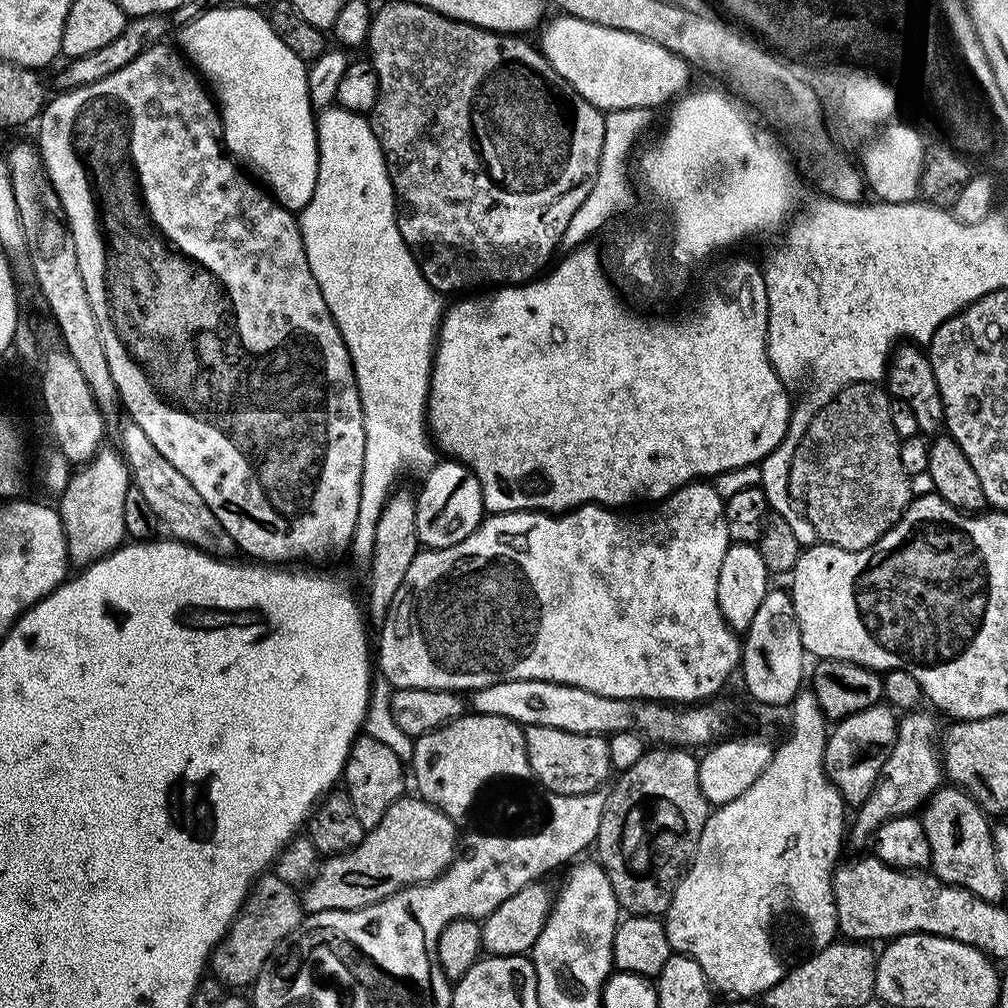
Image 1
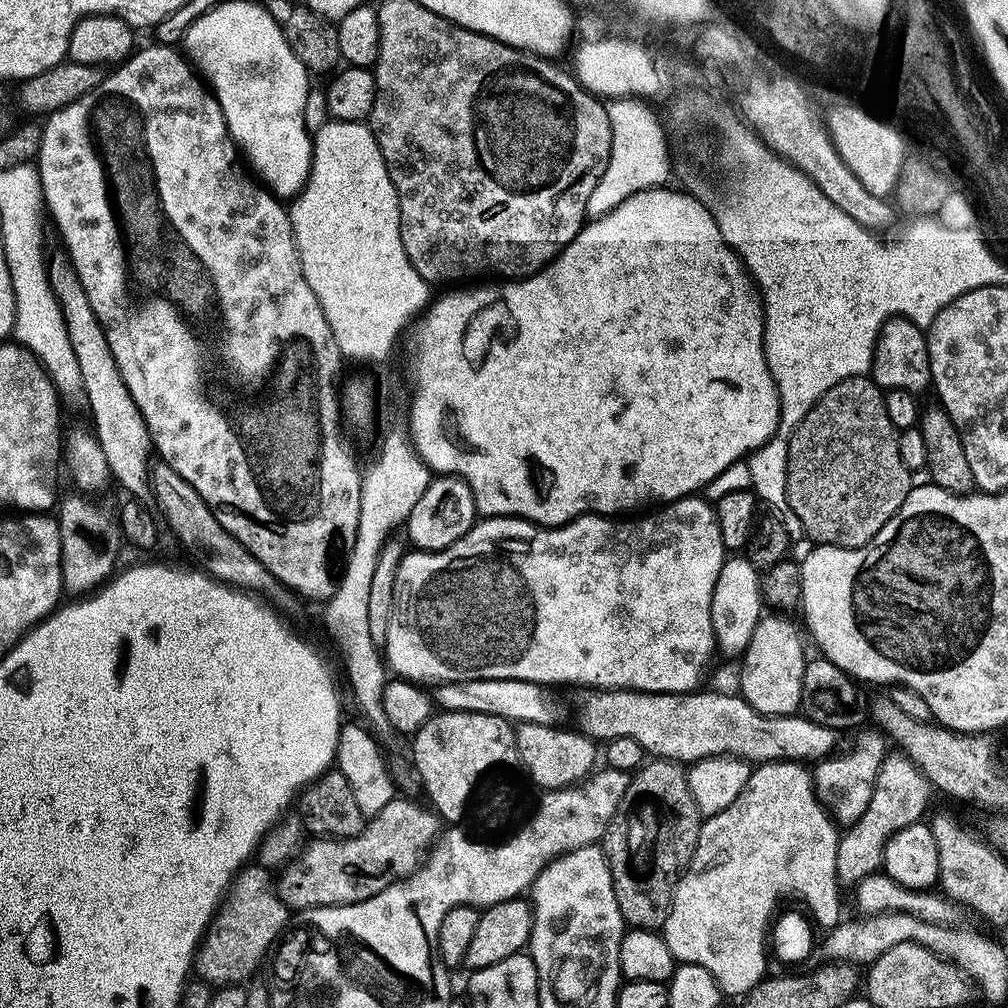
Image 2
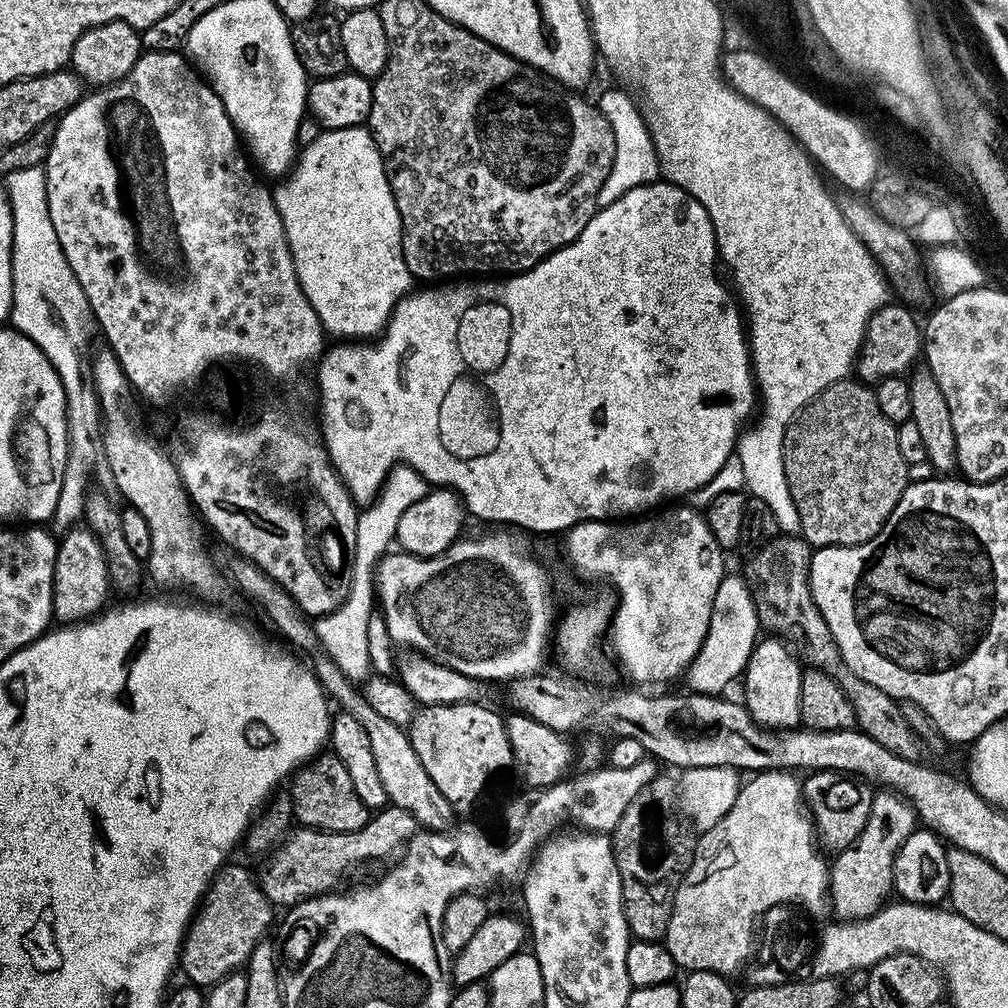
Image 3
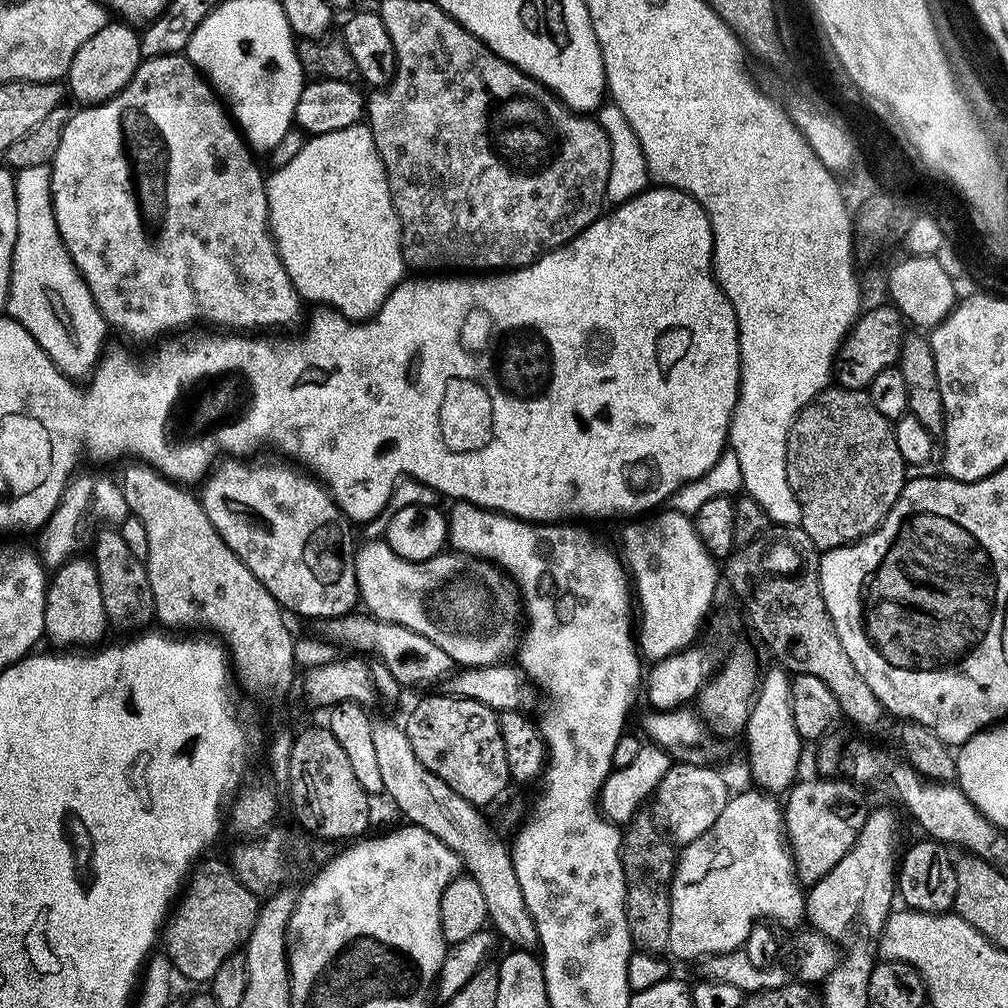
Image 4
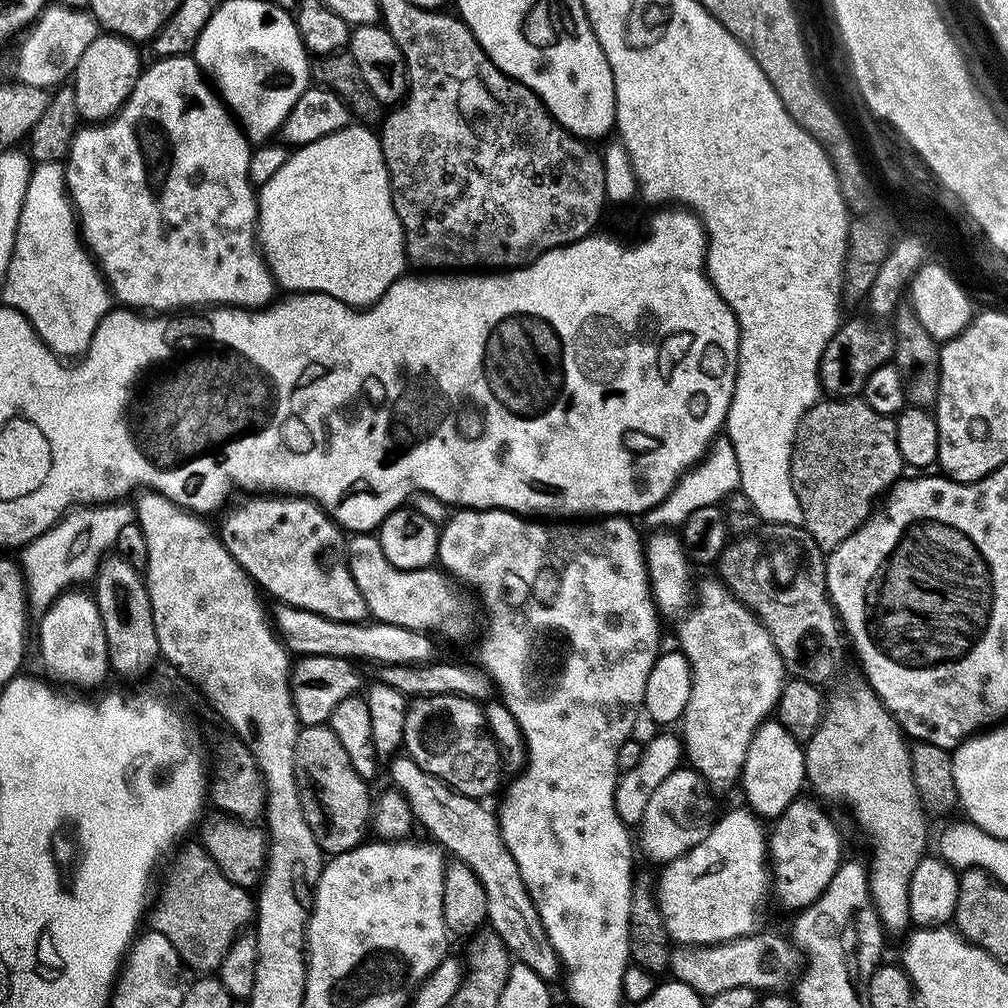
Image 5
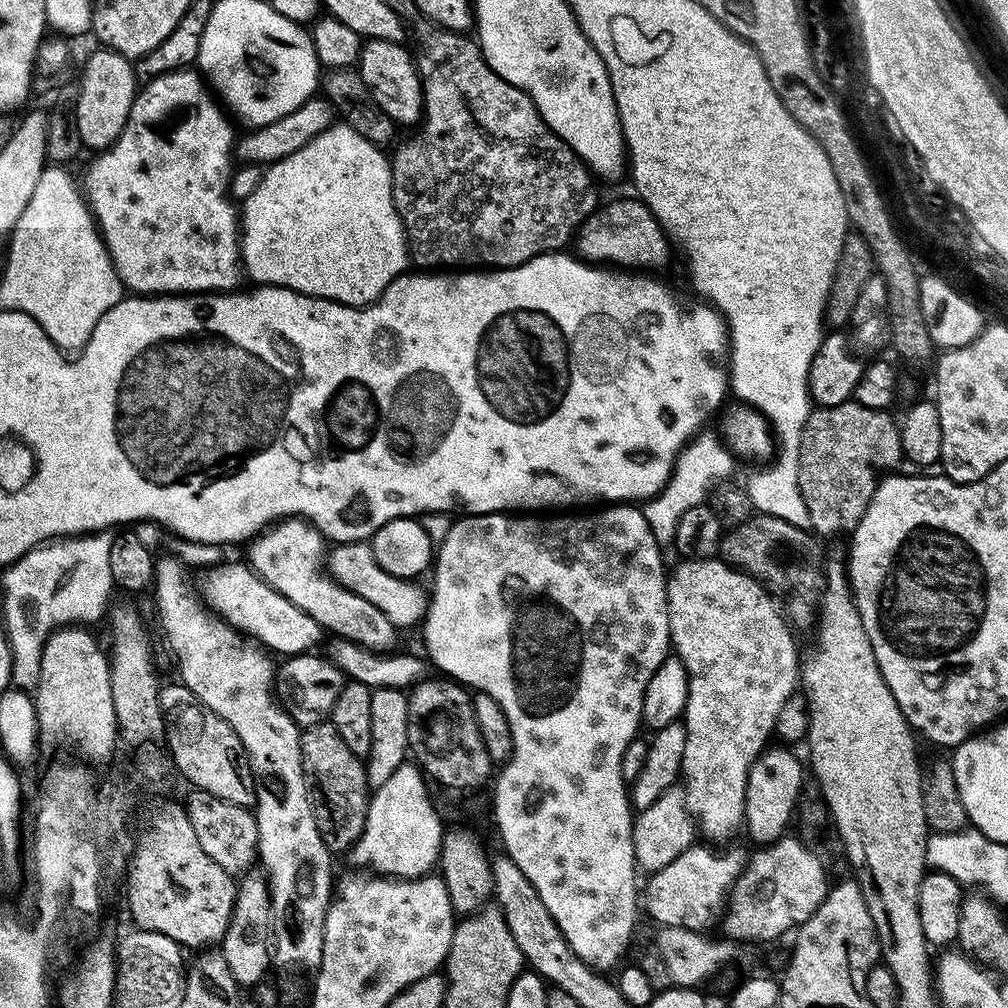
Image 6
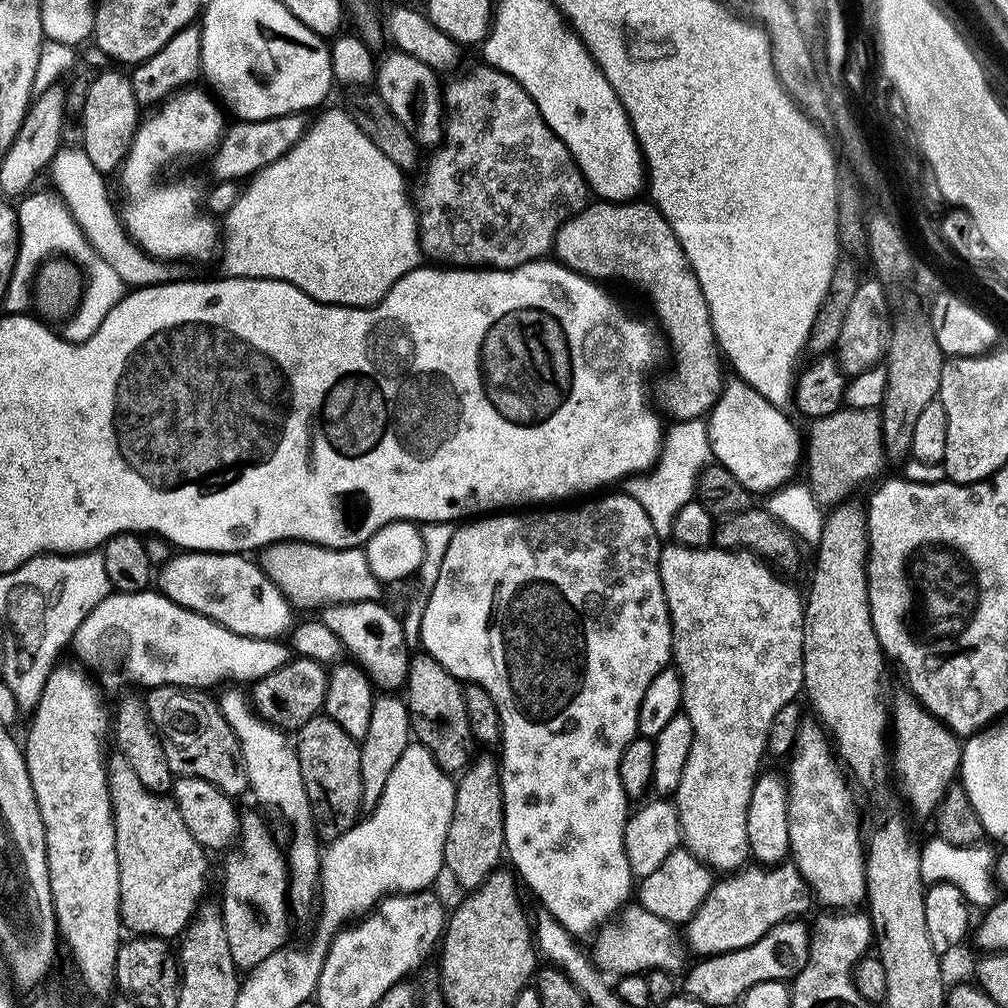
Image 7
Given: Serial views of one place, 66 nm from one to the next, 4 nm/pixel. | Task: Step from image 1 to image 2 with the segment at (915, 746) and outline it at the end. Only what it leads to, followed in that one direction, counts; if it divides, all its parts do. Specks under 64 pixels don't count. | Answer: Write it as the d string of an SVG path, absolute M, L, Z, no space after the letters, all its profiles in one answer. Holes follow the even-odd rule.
M889 751L878 770L870 806L866 806L866 811L862 818L858 818L858 822L843 829L836 855L837 877L845 885L852 886L863 876L873 875L884 863L884 847L888 839L906 826L921 823L925 819L924 811L928 808L931 796L934 796L934 789L920 767L903 752Z

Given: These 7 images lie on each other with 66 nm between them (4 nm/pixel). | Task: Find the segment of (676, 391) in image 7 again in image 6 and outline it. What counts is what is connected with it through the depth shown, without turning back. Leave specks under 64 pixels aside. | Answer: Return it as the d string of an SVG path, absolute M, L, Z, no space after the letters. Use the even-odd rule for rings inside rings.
M638 198L601 203L574 237L575 251L585 261L597 265L619 266L624 270L656 270L668 260L669 233L660 219Z

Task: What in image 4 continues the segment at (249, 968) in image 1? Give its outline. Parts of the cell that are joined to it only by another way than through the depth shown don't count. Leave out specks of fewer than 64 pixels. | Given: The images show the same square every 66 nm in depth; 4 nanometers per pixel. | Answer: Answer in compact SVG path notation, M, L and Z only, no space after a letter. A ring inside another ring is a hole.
M205 859L191 873L190 883L182 899L171 909L162 929L162 948L164 944L163 951L171 961L173 969L179 975L181 972L188 980L204 980L204 982L211 981L212 976L218 974L218 966L222 966L226 958L241 951L248 943L261 906L261 901L250 890L246 890L246 886L242 886L240 879L233 874L231 867L225 861L223 864L220 860L207 860Z

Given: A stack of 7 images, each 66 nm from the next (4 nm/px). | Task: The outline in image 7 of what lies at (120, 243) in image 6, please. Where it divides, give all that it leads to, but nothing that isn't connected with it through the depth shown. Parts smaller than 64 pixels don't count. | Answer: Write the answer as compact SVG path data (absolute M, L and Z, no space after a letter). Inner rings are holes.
M189 86L179 92L174 92L172 93L171 96L168 97L167 100L163 101L157 107L155 110L149 111L152 112L143 117L137 123L136 126L136 133L134 134L134 138L132 139L132 145L130 146L130 150L126 154L126 158L124 159L123 164L120 165L118 169L118 177L120 176L120 192L122 195L124 195L124 209L121 210L119 209L118 212L118 220L120 223L120 220L122 223L122 228L123 231L127 232L129 239L132 241L135 241L137 249L141 253L144 252L149 252L151 259L156 262L164 262L160 260L212 260L215 258L217 259L218 256L218 249L221 247L222 244L222 228L219 223L216 224L214 221L211 220L213 217L211 215L208 216L200 216L200 212L196 207L199 206L199 204L202 204L202 196L200 200L200 192L198 189L195 188L194 185L192 184L164 184L160 188L160 180L156 176L160 176L164 172L164 167L167 166L167 164L172 164L175 162L175 160L180 160L183 158L183 156L204 156L207 157L209 153L213 151L219 145L220 142L220 137L223 136L224 130L226 127L226 119L224 120L225 113L222 111L221 105L217 103L215 99L207 91L204 92L199 92L199 87L196 86Z

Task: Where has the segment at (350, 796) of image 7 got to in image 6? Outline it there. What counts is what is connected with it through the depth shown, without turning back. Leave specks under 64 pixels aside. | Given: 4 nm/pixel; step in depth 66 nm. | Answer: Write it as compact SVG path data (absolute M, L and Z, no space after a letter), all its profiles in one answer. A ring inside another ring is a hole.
M331 722L311 724L300 733L300 749L302 750L302 770L308 783L308 801L312 803L314 818L318 826L318 834L322 834L322 842L333 854L347 853L366 826L366 816L370 797L370 789L367 782L367 770L365 761L356 756L346 742L342 742L342 734Z

